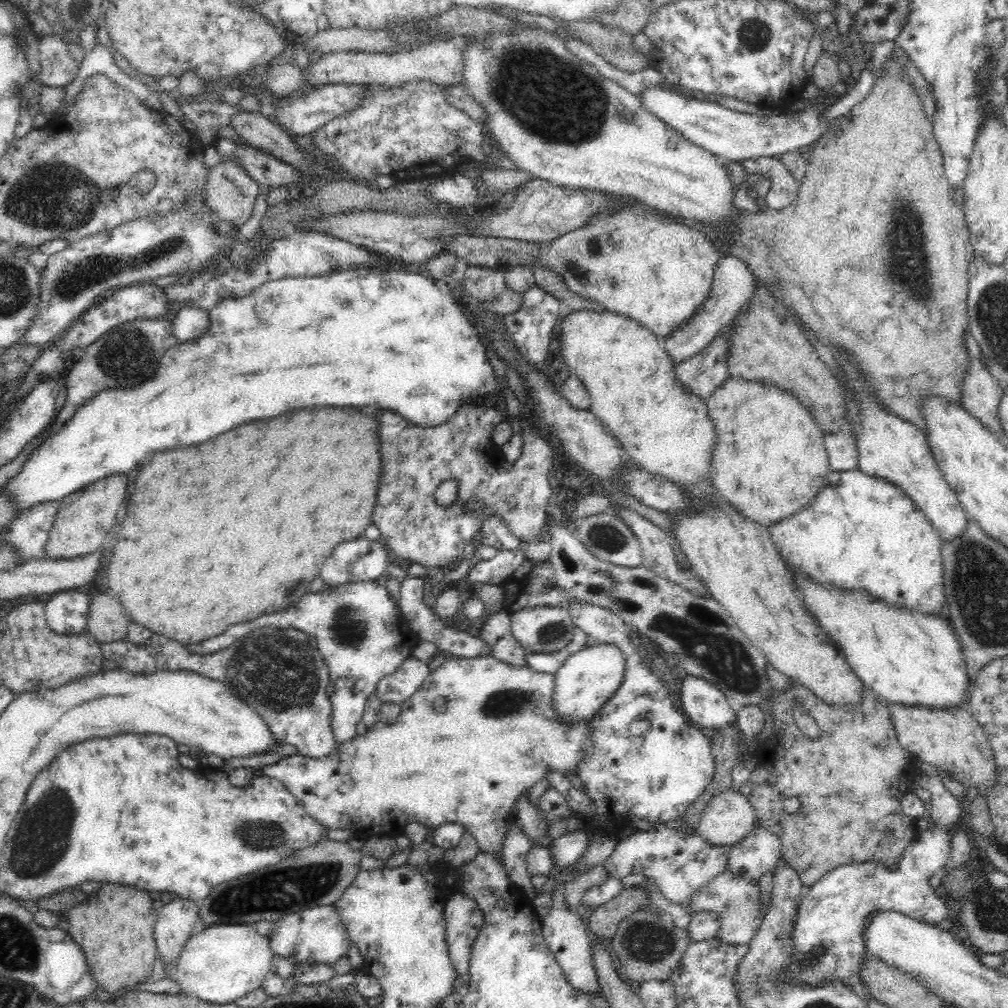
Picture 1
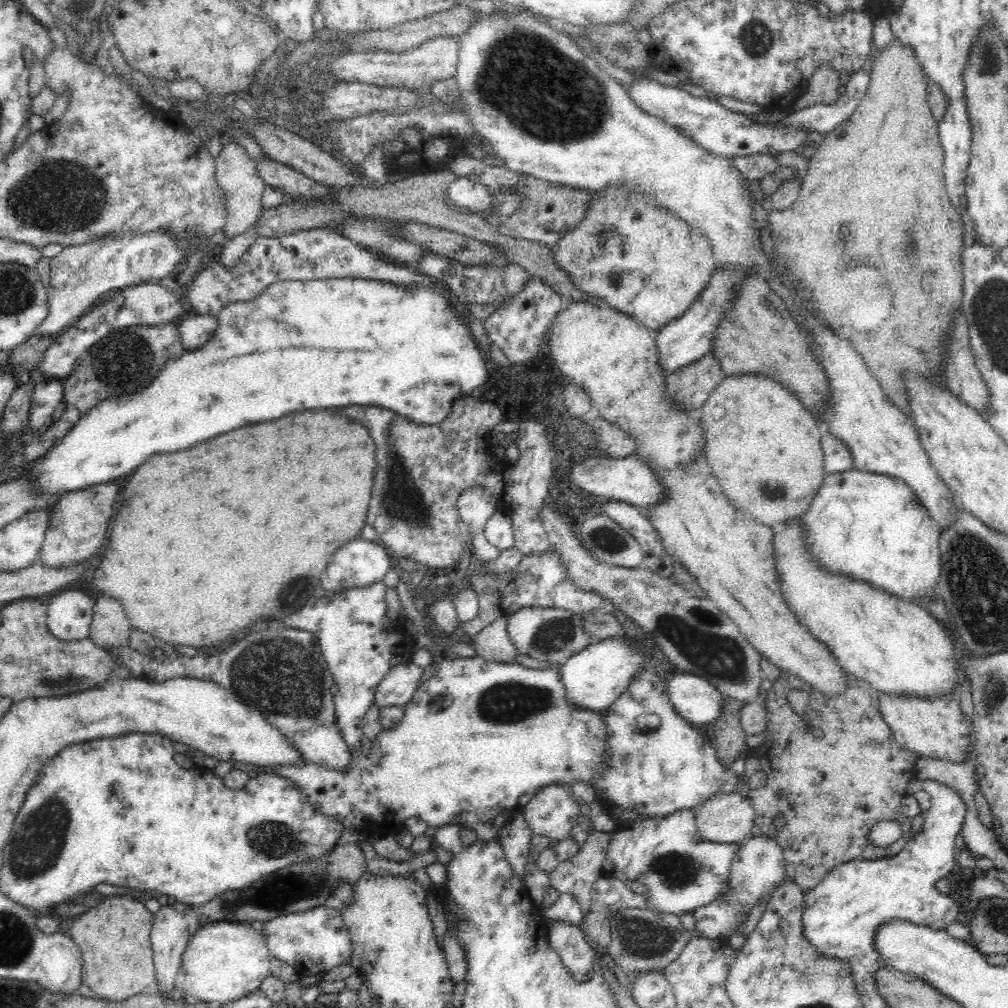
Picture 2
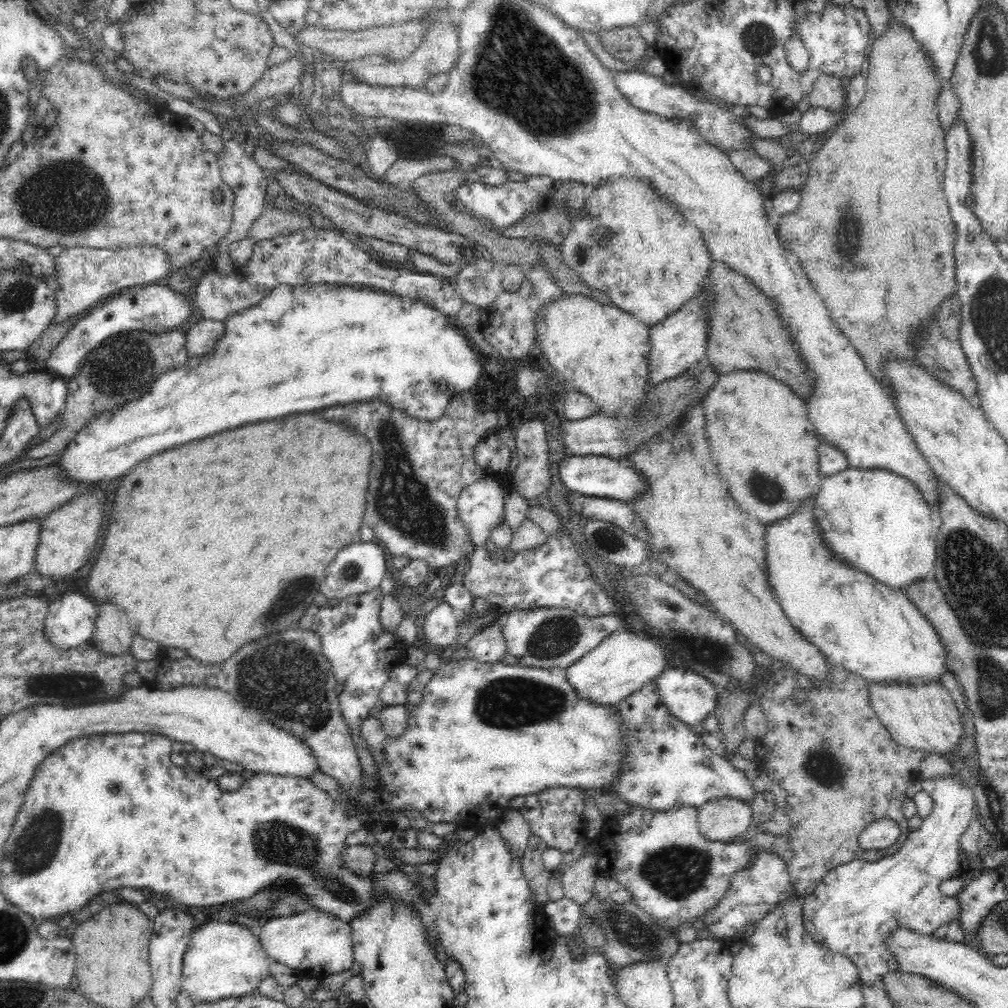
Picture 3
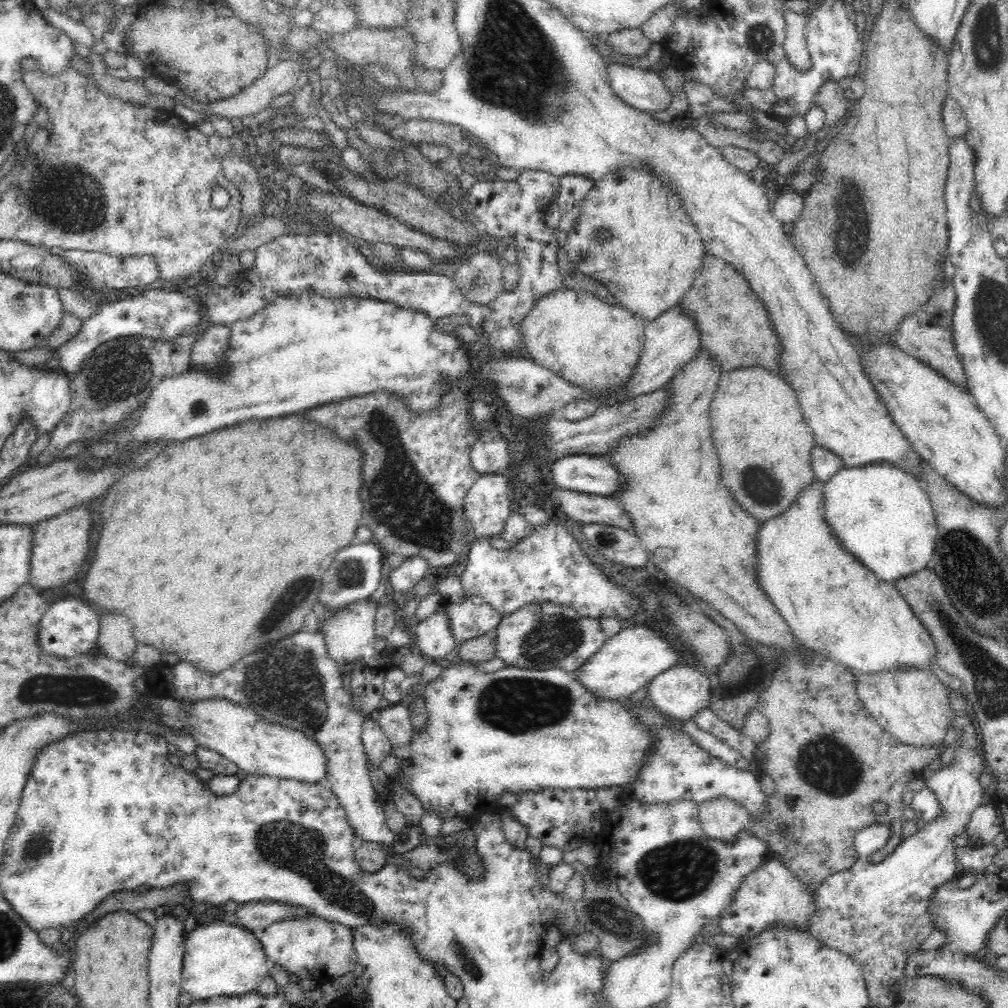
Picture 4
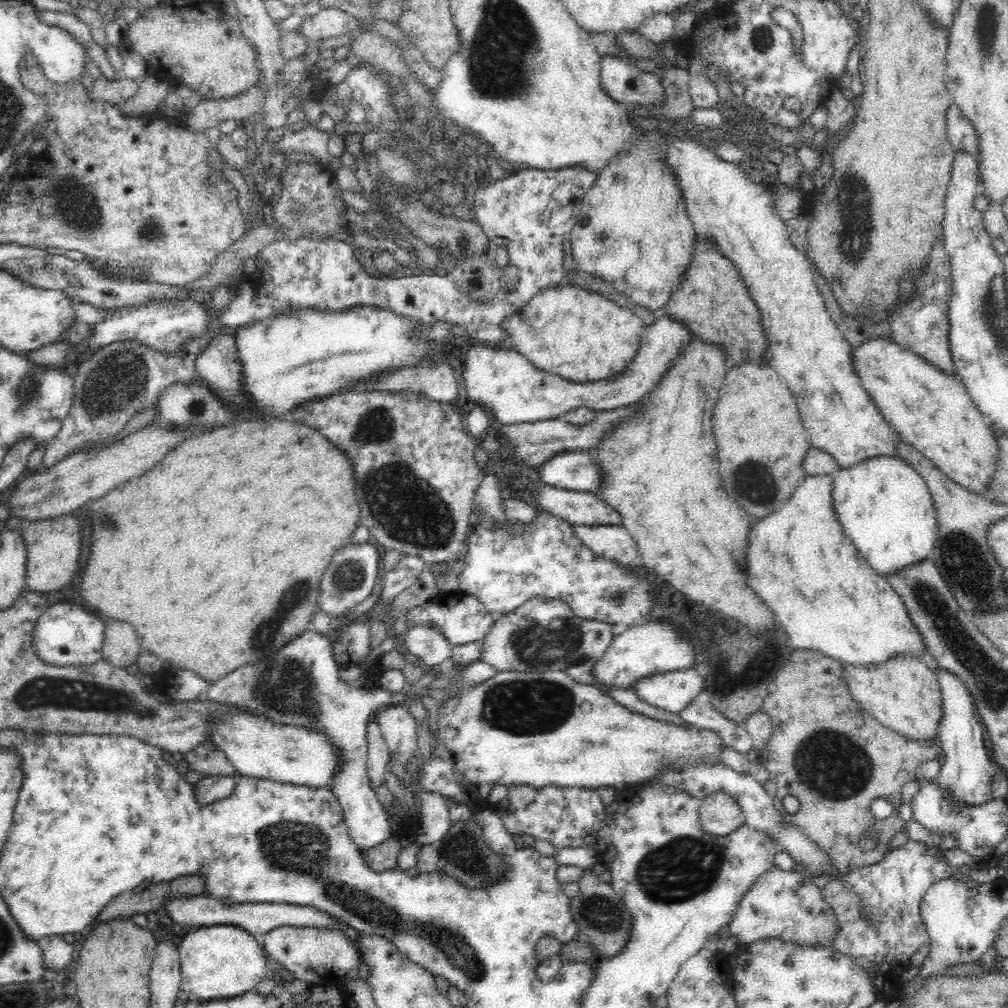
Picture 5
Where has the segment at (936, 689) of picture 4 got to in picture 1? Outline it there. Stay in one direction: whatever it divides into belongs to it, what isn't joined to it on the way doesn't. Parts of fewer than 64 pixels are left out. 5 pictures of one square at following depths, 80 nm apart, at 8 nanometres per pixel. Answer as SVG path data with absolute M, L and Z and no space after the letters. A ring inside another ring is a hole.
M887 701L890 721L896 731L899 745L912 753L917 761L927 762L941 768L946 774L953 774L962 785L970 787L973 794L982 795L993 786L996 779L996 765L992 760L992 749L988 745L988 737L984 729L968 709L945 707L902 707Z

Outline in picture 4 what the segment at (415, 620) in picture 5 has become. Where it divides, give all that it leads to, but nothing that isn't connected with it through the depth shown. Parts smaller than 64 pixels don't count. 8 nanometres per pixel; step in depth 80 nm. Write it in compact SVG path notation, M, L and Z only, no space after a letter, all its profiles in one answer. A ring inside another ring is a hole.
M472 594L459 602L445 601L436 611L446 613L450 634L458 645L493 632L503 617L484 599Z

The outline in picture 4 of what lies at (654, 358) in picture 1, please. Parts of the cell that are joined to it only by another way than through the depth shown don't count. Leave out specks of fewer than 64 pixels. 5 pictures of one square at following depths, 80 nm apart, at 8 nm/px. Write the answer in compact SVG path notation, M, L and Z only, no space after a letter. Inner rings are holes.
M562 288L542 297L536 301L535 308L518 322L518 333L522 335L520 353L531 358L536 364L559 374L574 386L589 390L591 394L612 394L616 397L622 395L622 386L634 372L636 362L640 358L645 326L649 320L634 315L621 306L607 304L585 289Z

